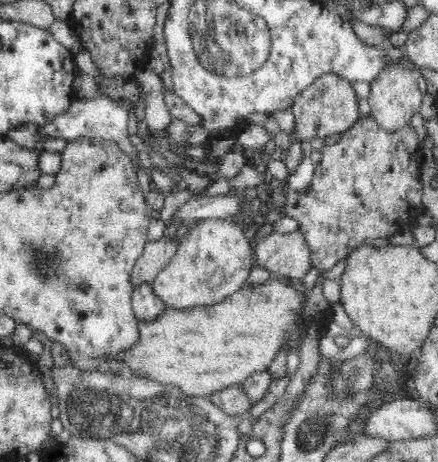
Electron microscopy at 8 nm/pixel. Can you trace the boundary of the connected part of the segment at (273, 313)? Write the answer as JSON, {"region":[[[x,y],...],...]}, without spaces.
{"region":[[[269,278],[265,284],[250,286],[247,282],[227,296],[219,304],[211,306],[197,306],[186,310],[166,307],[157,319],[151,322],[139,322],[139,344],[135,344],[129,351],[123,352],[121,358],[133,370],[133,376],[141,379],[157,381],[161,384],[173,385],[170,394],[177,394],[181,390],[187,398],[200,397],[208,399],[213,392],[217,392],[231,385],[239,385],[249,379],[249,376],[267,372],[272,364],[277,348],[285,340],[289,346],[299,344],[301,336],[301,320],[295,314],[303,314],[303,302],[299,298],[299,290],[295,290],[289,283],[283,284],[279,279]]]}

